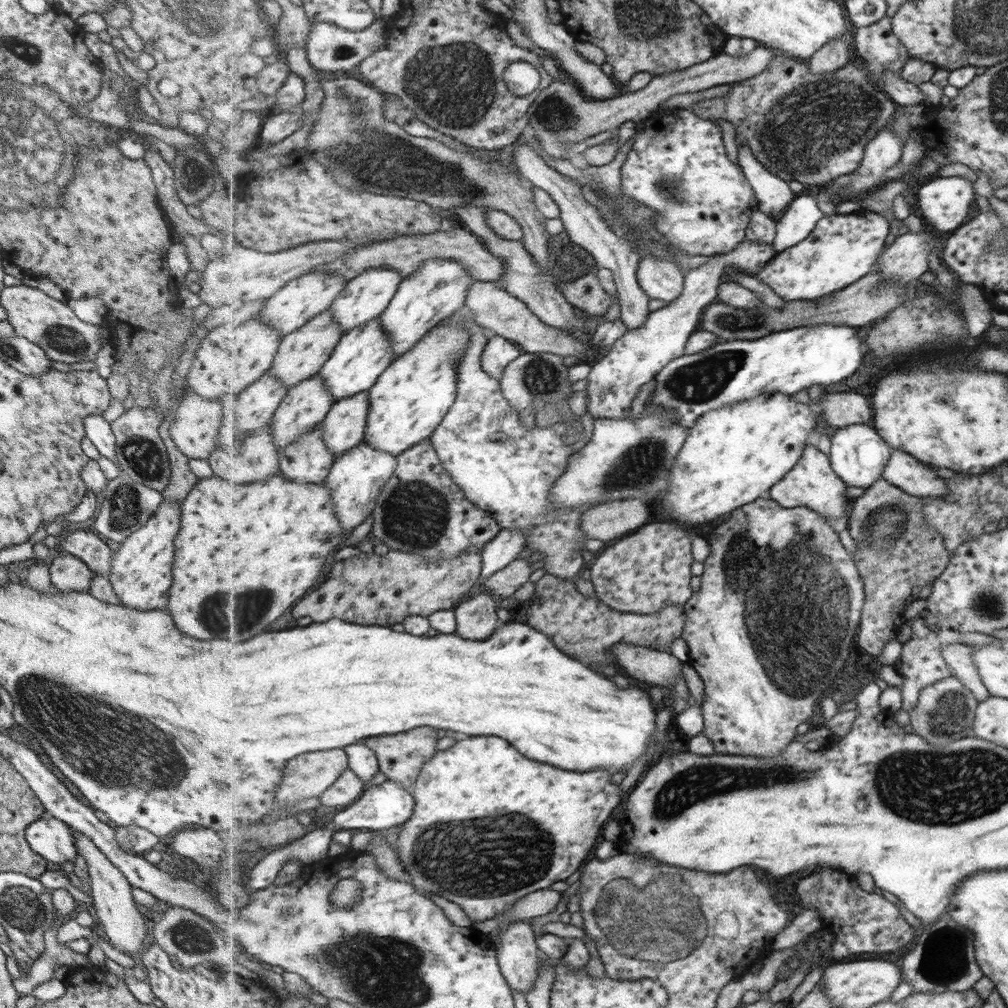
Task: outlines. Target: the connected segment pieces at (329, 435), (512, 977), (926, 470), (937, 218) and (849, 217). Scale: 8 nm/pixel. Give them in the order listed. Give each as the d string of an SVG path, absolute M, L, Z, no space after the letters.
M369 391L337 401L331 407L321 429L325 446L335 458L363 443L370 408Z
M525 921L508 924L505 930L498 934L498 941L500 945L495 949L498 952L498 961L503 976L506 977L513 990L526 996L535 986L540 975L538 958L540 958L541 952L535 943L535 932L533 932L531 924Z
M893 450L883 479L916 497L946 497L949 487L931 467L900 450Z
M949 176L949 178L931 177L931 181L923 184L917 190L917 209L920 210L921 216L927 222L930 230L940 232L941 234L950 234L957 228L962 227L967 210L973 204L973 188L971 182L959 176Z
M862 210L819 220L811 234L795 246L777 253L757 278L786 302L821 300L858 283L875 270L885 251L891 226L885 216Z

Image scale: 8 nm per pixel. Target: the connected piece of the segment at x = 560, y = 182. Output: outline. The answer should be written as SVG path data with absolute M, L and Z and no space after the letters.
M529 145L512 146L513 161L519 172L526 177L535 187L545 190L555 204L559 206L560 220L563 220L563 228L566 229L571 241L588 251L595 260L596 265L601 268L608 268L613 272L616 289L620 303L620 318L624 321L627 329L639 328L649 316L649 297L641 289L638 282L638 267L642 261L635 240L627 240L619 237L609 223L603 219L596 206L593 206L585 197L584 185L569 176L561 175L559 170L551 167L541 156Z

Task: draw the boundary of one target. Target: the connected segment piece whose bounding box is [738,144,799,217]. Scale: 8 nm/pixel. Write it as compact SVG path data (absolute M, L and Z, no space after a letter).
M749 144L738 146L738 162L755 192L757 210L770 217L782 212L784 215L799 194L795 194L782 178L767 170Z

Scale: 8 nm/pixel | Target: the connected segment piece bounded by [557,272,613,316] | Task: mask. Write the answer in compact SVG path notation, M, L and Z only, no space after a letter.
M595 272L581 275L574 281L567 282L557 288L577 310L585 311L591 315L603 316L613 306L613 296L609 296L603 290Z

